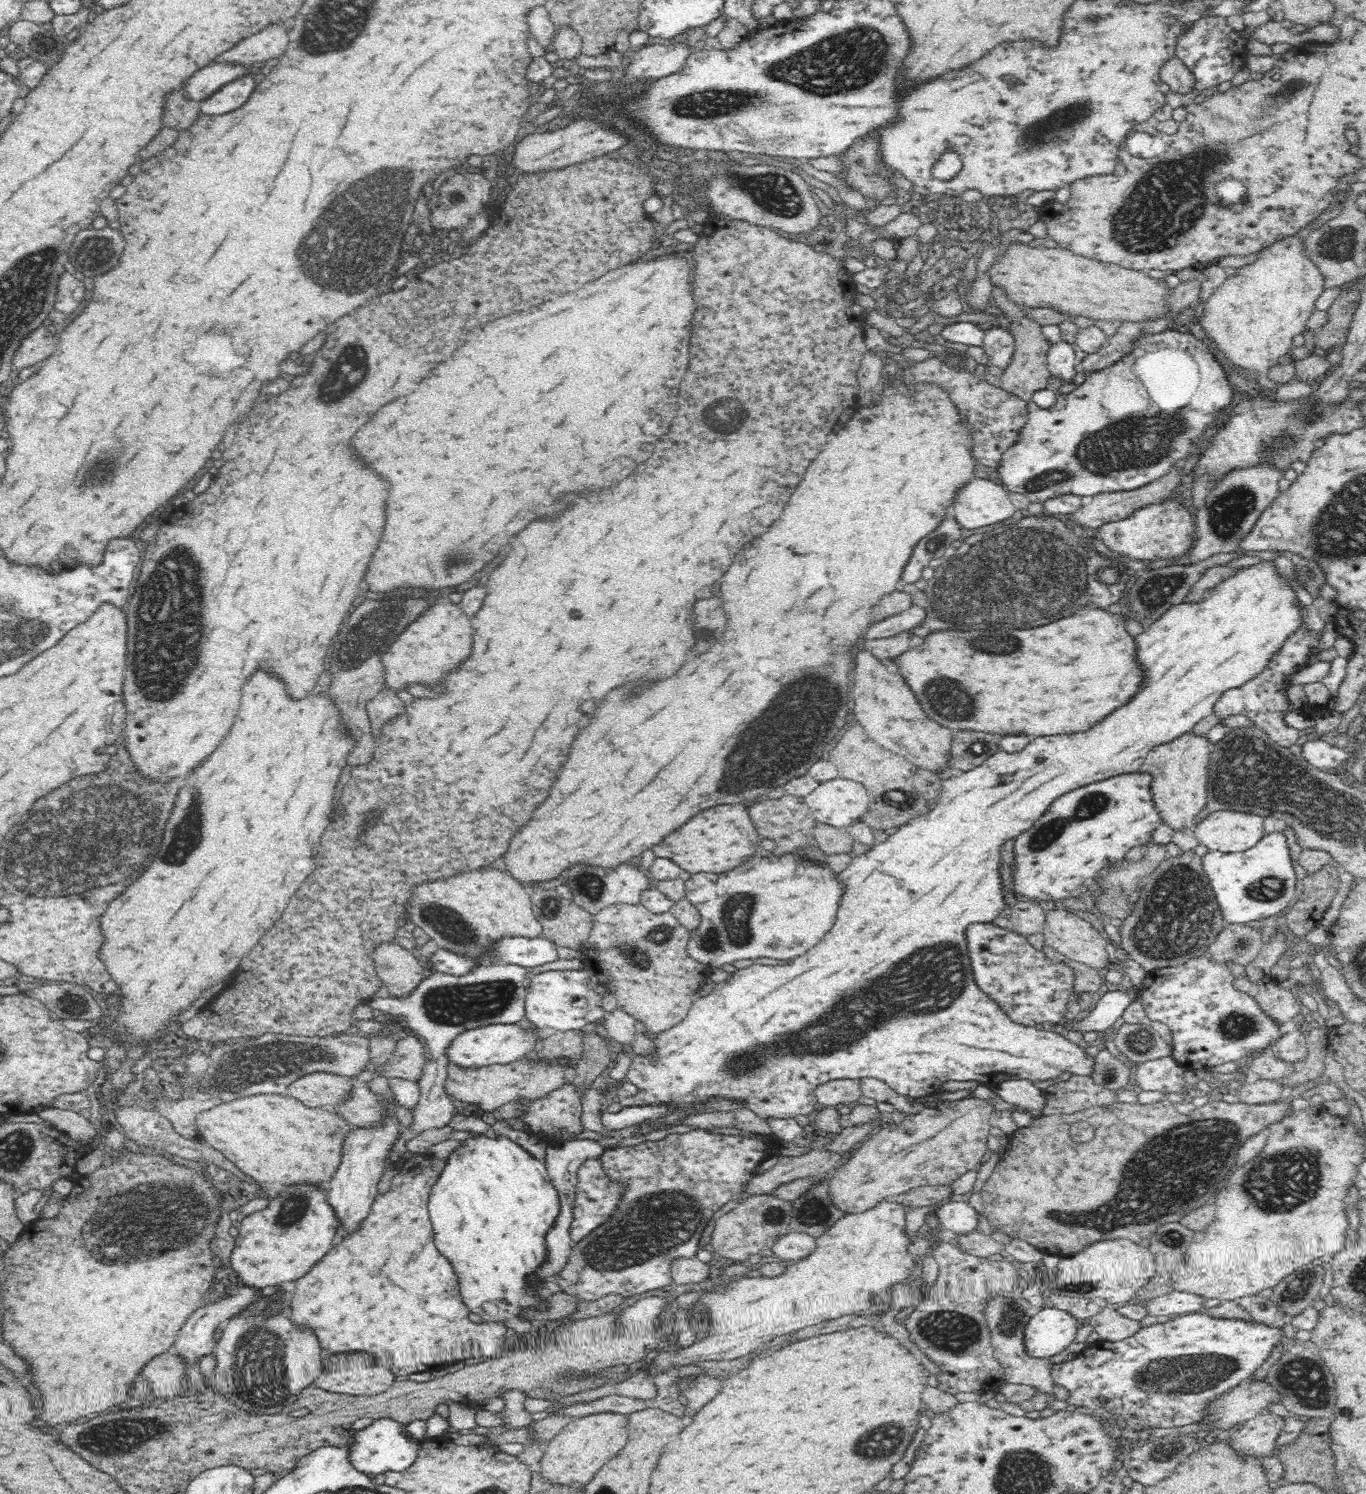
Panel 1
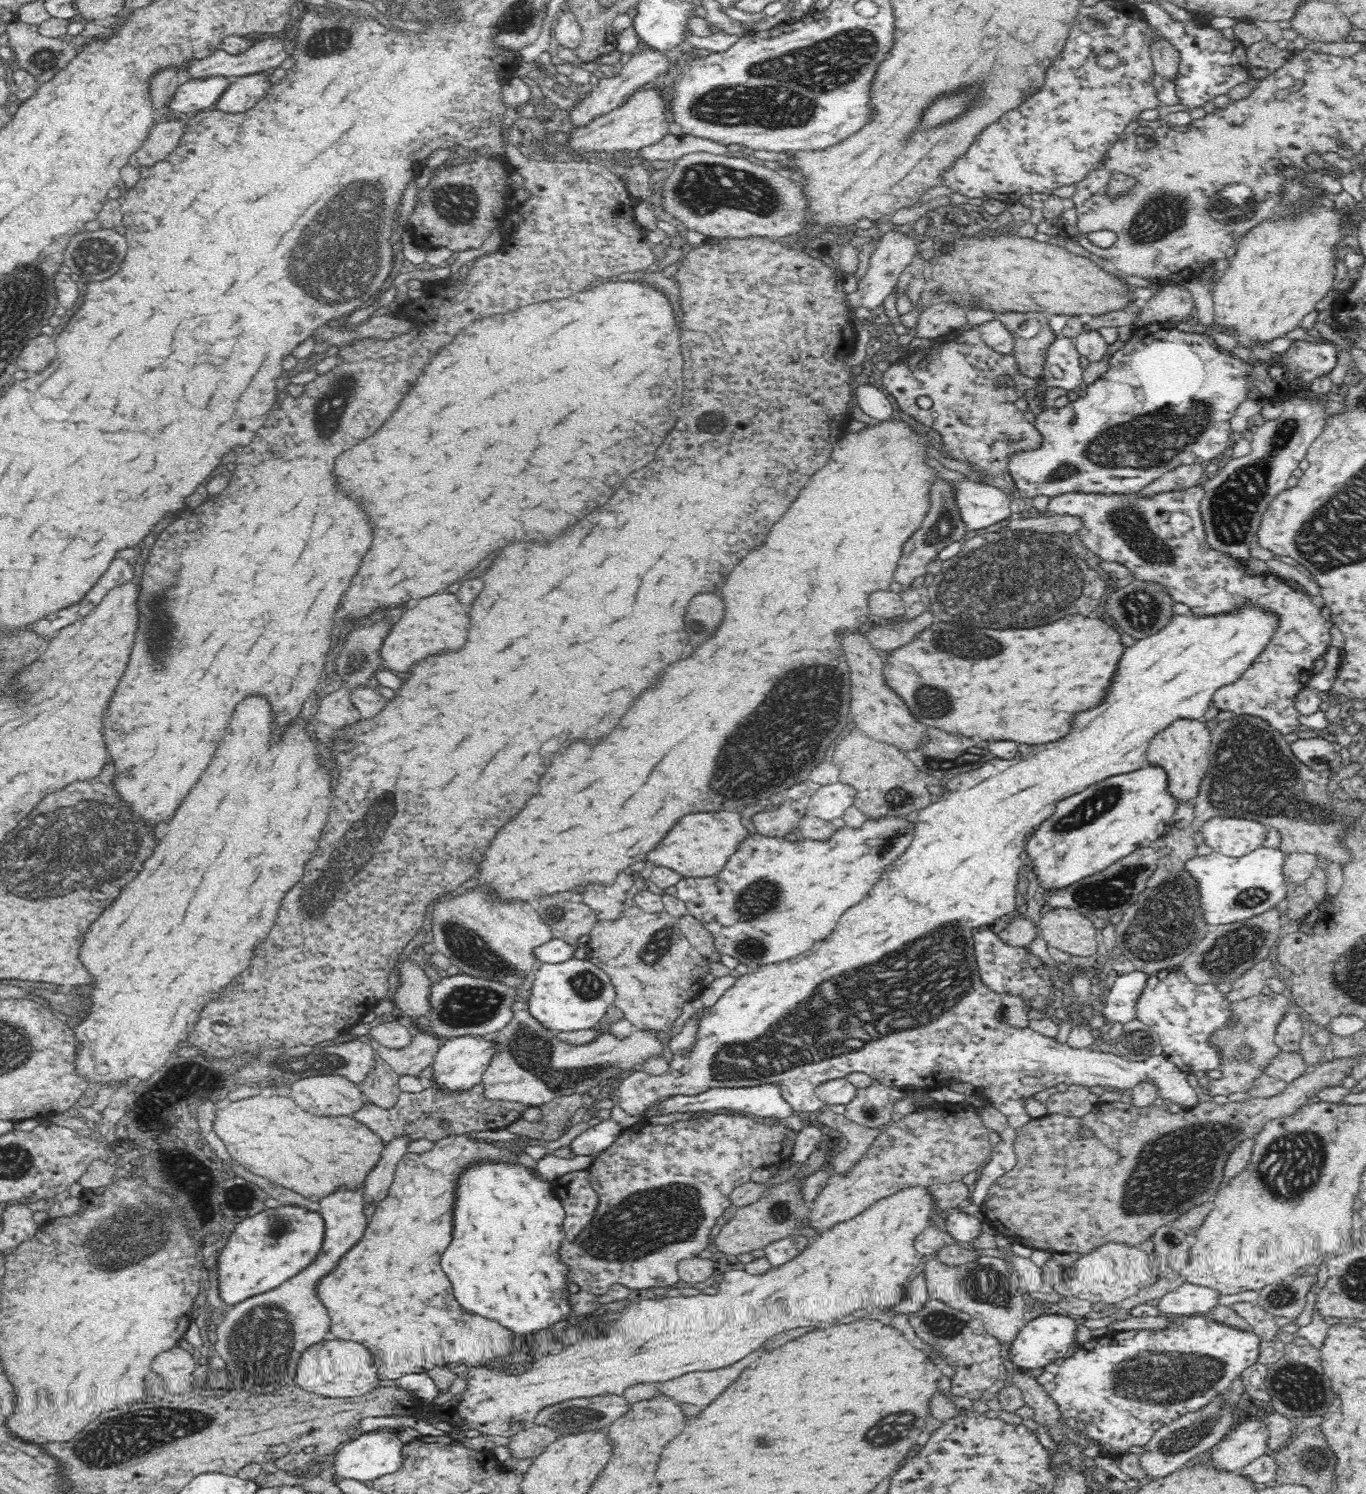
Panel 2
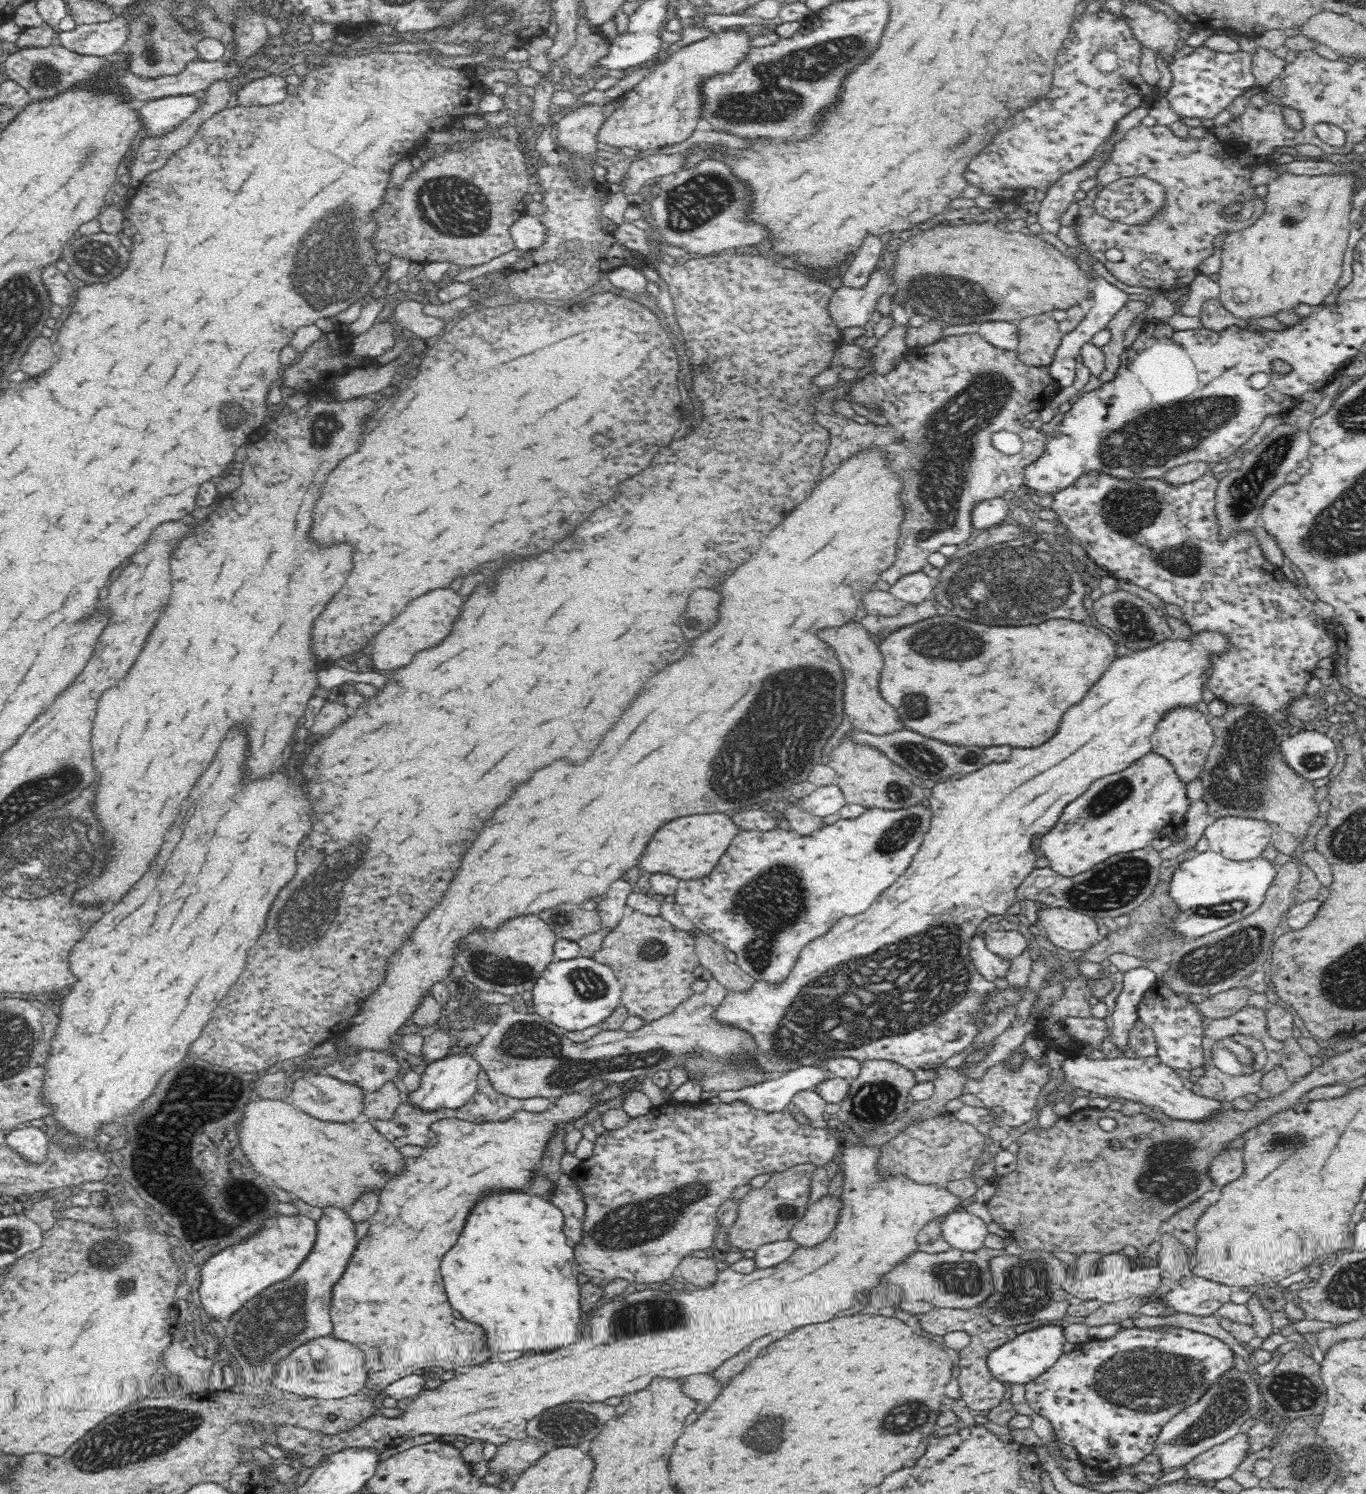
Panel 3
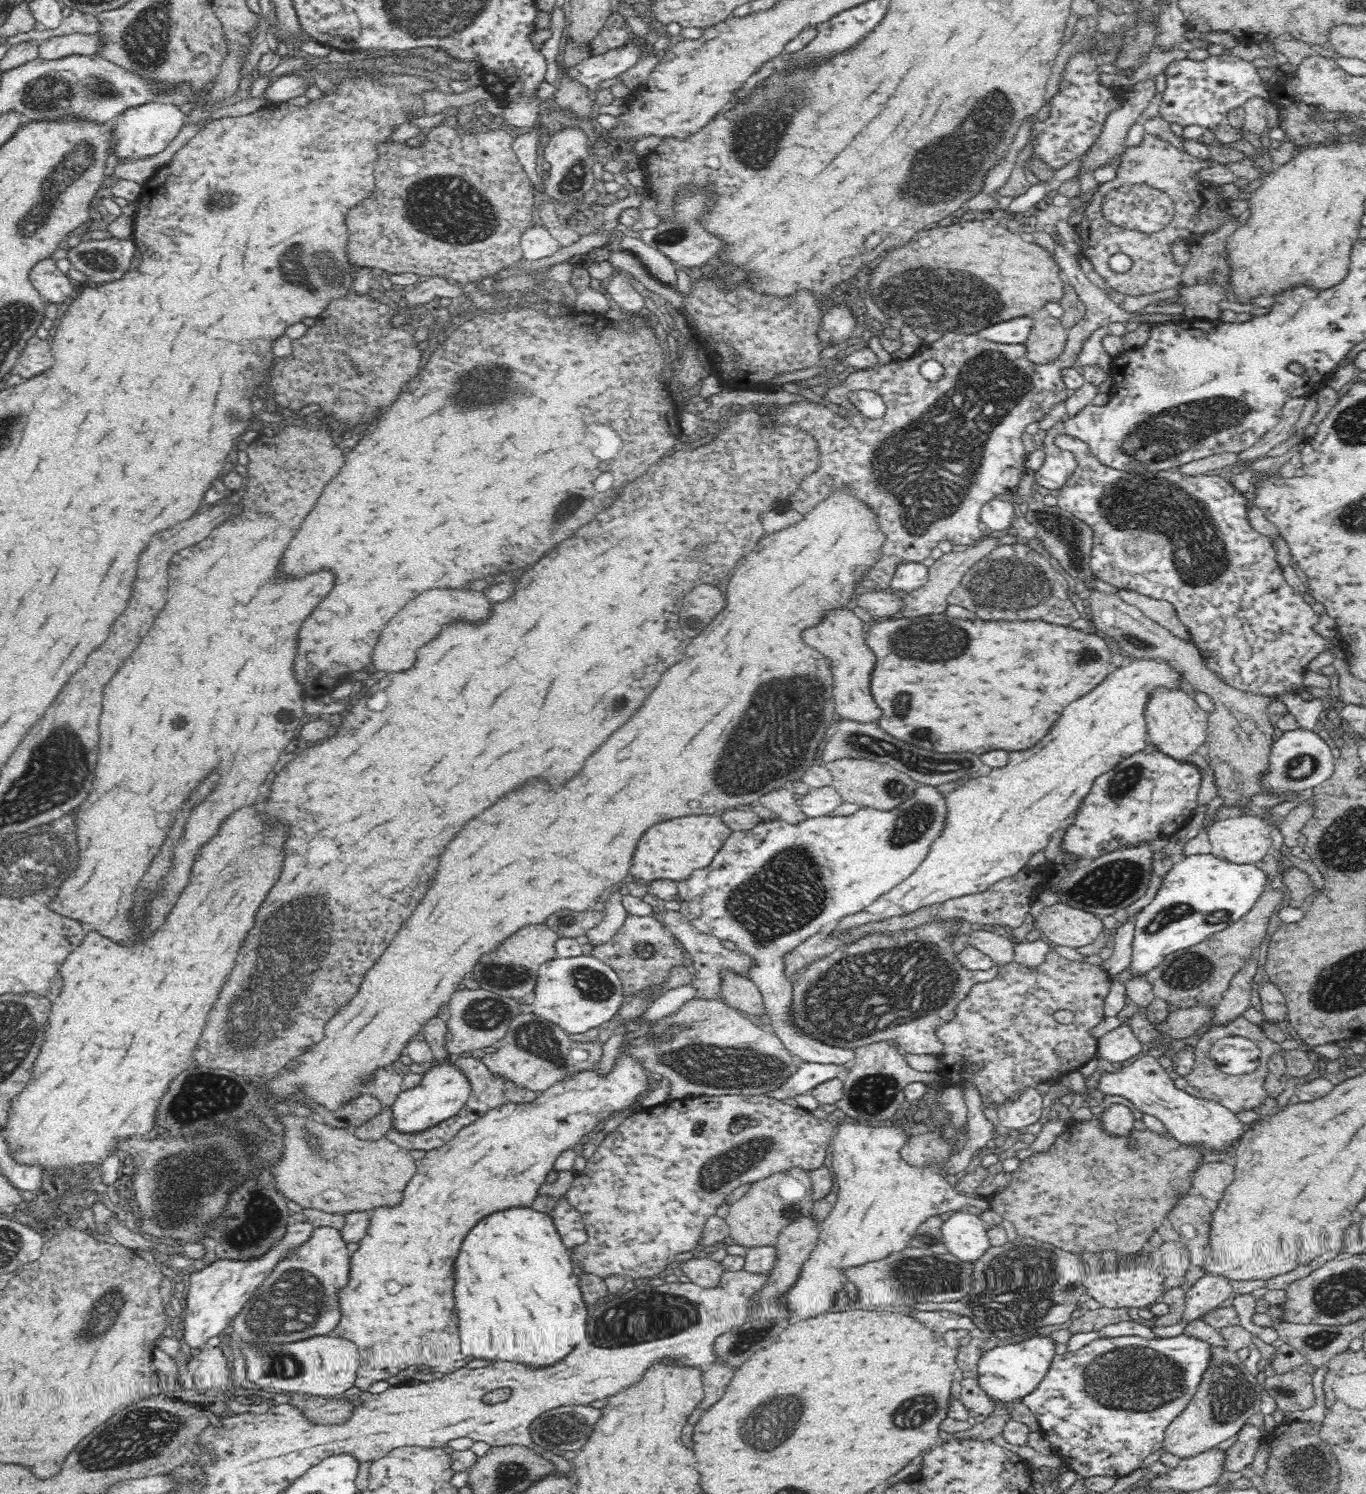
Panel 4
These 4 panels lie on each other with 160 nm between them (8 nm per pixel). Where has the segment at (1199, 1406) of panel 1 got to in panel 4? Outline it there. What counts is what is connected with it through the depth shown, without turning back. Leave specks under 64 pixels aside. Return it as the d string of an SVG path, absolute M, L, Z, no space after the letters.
M1196 1336L1099 1338L1079 1350L1057 1354L1039 1385L1021 1399L1037 1418L1042 1437L1056 1447L1068 1469L1083 1478L1121 1477L1138 1470L1145 1458L1162 1450L1166 1428L1194 1398L1210 1364L1212 1344Z

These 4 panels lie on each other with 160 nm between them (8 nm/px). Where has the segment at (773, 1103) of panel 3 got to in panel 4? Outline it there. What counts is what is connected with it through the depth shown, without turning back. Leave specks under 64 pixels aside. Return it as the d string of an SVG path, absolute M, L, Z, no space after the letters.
M804 1062L796 1069L792 1076L776 1088L765 1092L768 1098L774 1100L786 1100L795 1096L807 1096L816 1086L833 1079L836 1076L843 1076L848 1069L835 1064L816 1064Z

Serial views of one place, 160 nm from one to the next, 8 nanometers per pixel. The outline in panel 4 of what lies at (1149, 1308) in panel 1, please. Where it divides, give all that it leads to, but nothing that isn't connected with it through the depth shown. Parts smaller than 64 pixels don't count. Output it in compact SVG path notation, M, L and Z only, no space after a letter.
M1205 1274L1198 1278L1185 1293L1185 1309L1181 1320L1170 1326L1159 1327L1158 1330L1151 1329L1157 1337L1172 1338L1179 1336L1188 1322L1200 1316L1204 1316L1206 1312L1222 1306L1226 1300L1230 1300L1232 1294L1232 1286L1230 1282L1216 1274Z

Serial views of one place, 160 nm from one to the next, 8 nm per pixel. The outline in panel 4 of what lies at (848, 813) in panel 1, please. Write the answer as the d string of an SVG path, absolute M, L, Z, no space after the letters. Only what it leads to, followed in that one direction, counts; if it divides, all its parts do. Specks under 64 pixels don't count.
M832 785L811 788L806 796L797 797L797 804L809 818L829 816L844 803L840 794Z

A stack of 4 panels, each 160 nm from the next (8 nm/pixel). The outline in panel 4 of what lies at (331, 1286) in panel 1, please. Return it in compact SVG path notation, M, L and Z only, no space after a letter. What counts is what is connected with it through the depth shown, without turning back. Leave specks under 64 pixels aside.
M622 1056L614 1062L612 1071L606 1076L600 1077L598 1069L594 1071L578 1072L577 1075L570 1076L566 1080L562 1080L561 1083L554 1085L552 1088L548 1088L544 1092L538 1093L538 1098L534 1104L504 1104L504 1106L494 1108L482 1115L480 1119L476 1120L472 1124L459 1128L450 1141L446 1141L446 1144L426 1152L426 1156L422 1160L414 1160L416 1165L415 1176L408 1181L408 1186L404 1188L402 1192L402 1200L398 1206L380 1206L380 1208L374 1208L374 1214L372 1214L372 1222L368 1226L368 1232L366 1236L362 1238L359 1243L360 1248L352 1254L352 1268L350 1268L350 1282L346 1286L342 1287L338 1291L338 1304L339 1312L342 1312L339 1317L338 1324L332 1330L332 1336L344 1338L353 1342L359 1350L360 1355L360 1368L358 1376L356 1378L355 1386L357 1386L362 1392L368 1390L372 1384L376 1382L386 1382L389 1378L395 1377L396 1374L400 1374L402 1370L408 1370L408 1368L414 1368L416 1366L428 1366L428 1368L440 1368L440 1372L444 1374L450 1374L462 1366L468 1364L469 1358L460 1354L461 1340L459 1338L459 1325L455 1324L452 1320L452 1312L454 1312L454 1298L452 1298L452 1286L454 1286L454 1280L452 1280L452 1262L454 1262L454 1256L458 1254L458 1246L462 1244L462 1238L468 1234L468 1230L486 1214L490 1212L496 1212L496 1210L502 1210L502 1208L514 1208L514 1206L522 1206L522 1208L530 1208L533 1205L534 1200L539 1196L538 1189L545 1183L548 1174L554 1168L556 1160L560 1154L566 1150L572 1150L574 1146L579 1144L582 1137L588 1135L588 1132L594 1130L600 1121L610 1118L612 1114L622 1112L628 1108L632 1108L632 1105L641 1098L648 1090L648 1079L650 1075L647 1075L642 1067L634 1060Z

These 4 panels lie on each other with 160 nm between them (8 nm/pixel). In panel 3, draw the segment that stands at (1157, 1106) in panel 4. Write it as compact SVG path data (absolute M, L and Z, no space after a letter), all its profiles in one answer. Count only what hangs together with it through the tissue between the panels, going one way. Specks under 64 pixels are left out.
M1078 1054L1065 1056L1059 1064L1062 1073L1062 1084L1068 1088L1082 1088L1092 1091L1098 1096L1107 1096L1109 1099L1122 1097L1126 1100L1138 1101L1143 1106L1162 1108L1165 1116L1180 1120L1200 1120L1220 1109L1220 1102L1214 1099L1199 1096L1184 1086L1185 1078L1178 1076L1173 1068L1166 1066L1158 1055L1139 1058L1104 1057L1100 1060L1088 1058L1088 1055Z

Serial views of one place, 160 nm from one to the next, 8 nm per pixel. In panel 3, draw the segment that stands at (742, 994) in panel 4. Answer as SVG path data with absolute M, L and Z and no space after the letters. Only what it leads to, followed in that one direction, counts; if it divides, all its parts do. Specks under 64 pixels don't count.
M695 927L690 932L694 944L695 955L706 975L710 975L726 992L744 992L750 990L756 980L744 972L737 963L731 963L726 958L726 950L715 941L711 935Z

